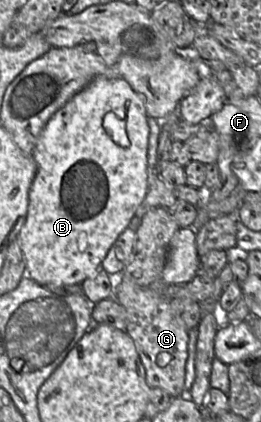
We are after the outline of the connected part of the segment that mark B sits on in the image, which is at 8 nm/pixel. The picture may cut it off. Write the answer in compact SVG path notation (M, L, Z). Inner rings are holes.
M103 76L96 77L82 91L73 96L61 109L59 109L44 126L38 141L31 153L37 171L29 190L28 211L24 225L22 226L18 240L20 248L26 260L26 275L41 286L47 285L74 285L82 284L85 279L93 277L101 268L108 251L117 240L119 235L129 227L131 219L138 215L142 218L141 205L148 192L148 145L150 127L148 115L145 109L145 96L134 91L124 79L108 79ZM113 112L118 118L126 121L127 136L130 141L128 148L117 145L103 126L103 118L106 113Z

